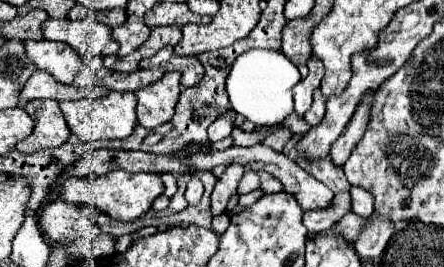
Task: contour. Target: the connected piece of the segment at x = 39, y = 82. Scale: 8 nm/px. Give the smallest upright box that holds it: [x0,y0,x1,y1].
[20,70,82,104]

